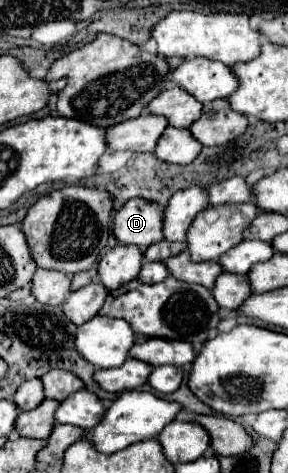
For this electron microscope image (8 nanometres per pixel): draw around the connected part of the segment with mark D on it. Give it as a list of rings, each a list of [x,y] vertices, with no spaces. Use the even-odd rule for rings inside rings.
[[[129,199],[113,219],[113,235],[121,245],[147,249],[161,241],[161,207],[145,199]]]

